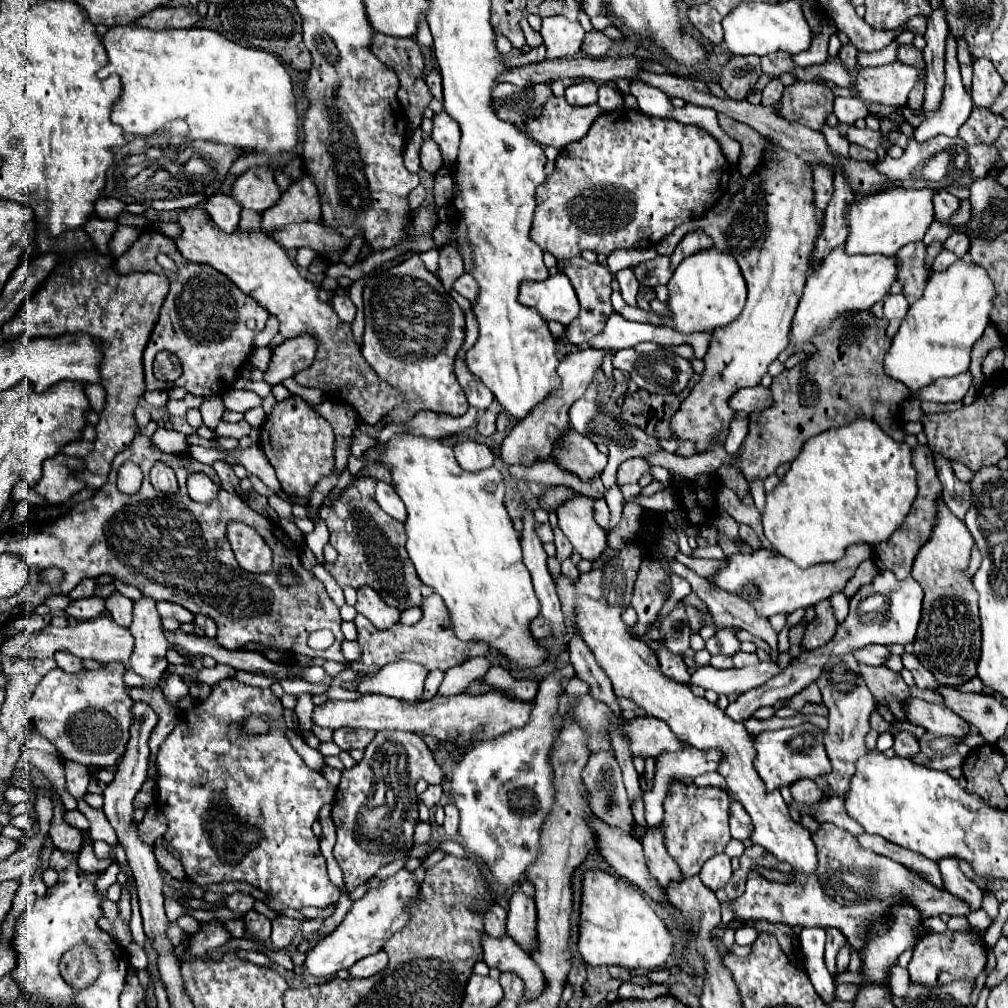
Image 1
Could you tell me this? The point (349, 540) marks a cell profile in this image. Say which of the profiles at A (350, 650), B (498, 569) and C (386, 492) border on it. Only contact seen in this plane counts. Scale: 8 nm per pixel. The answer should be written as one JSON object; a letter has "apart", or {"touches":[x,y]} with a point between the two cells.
{"A":"apart","B":{"touches":[413,563]},"C":{"touches":[382,508]}}

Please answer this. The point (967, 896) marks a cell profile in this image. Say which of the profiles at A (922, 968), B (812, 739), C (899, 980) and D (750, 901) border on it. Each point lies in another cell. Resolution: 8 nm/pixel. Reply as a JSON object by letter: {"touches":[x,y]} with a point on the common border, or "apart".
{"A":"apart","B":"apart","C":"apart","D":{"touches":[958,899]}}

